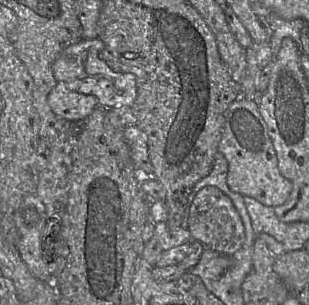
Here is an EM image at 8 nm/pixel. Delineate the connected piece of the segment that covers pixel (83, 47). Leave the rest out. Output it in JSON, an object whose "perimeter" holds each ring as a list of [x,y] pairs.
{"perimeter":[[[82,39],[66,47],[52,65],[53,75],[58,82],[64,82],[71,91],[93,95],[100,107],[111,109],[117,106],[131,106],[136,99],[136,77],[132,73],[112,70],[99,58],[104,43],[100,39]]]}

